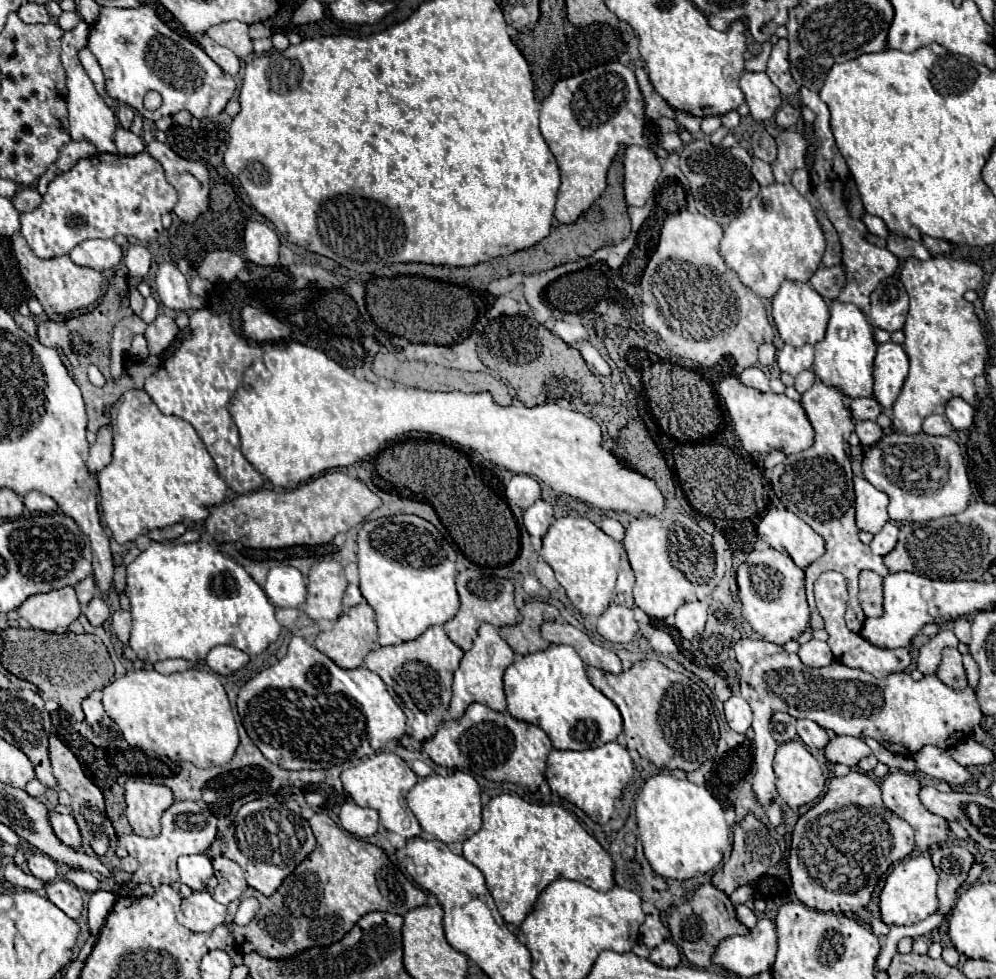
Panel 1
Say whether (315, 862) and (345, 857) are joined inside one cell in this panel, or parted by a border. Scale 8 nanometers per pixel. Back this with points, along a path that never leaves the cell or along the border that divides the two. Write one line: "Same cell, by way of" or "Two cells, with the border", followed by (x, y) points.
Same cell, by way of (331, 872)

